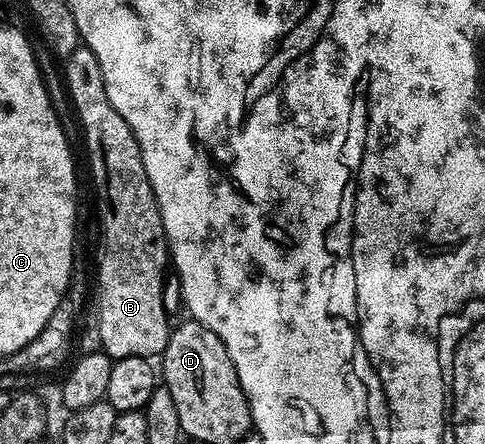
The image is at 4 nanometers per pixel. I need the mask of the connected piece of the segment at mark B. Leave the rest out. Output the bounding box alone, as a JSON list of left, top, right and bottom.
[64,45,171,360]

